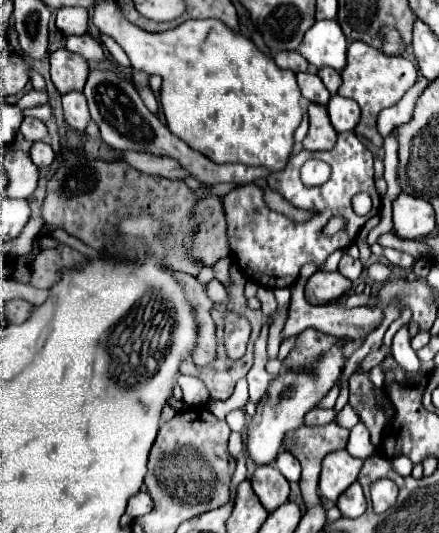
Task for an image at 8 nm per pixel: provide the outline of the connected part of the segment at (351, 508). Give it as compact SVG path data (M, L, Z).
M352 483L336 501L338 509L342 511L344 517L360 517L366 511L366 499L362 493L360 483Z

